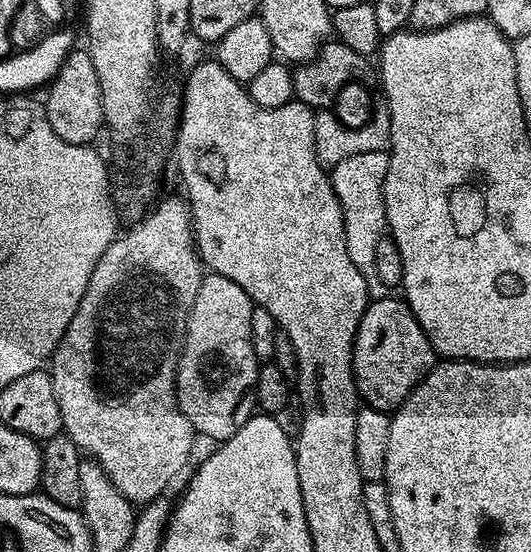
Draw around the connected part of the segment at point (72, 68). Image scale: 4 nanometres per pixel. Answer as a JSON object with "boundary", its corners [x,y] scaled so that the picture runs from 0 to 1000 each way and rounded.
{"boundary":[[[162,89],[134,92],[87,165],[85,192],[92,226],[100,226],[100,241],[107,241],[115,255],[130,255],[137,263],[177,261],[177,252],[186,245],[186,230],[190,237],[198,217],[190,190],[190,154],[183,147],[183,125],[175,125],[171,94]]]}

